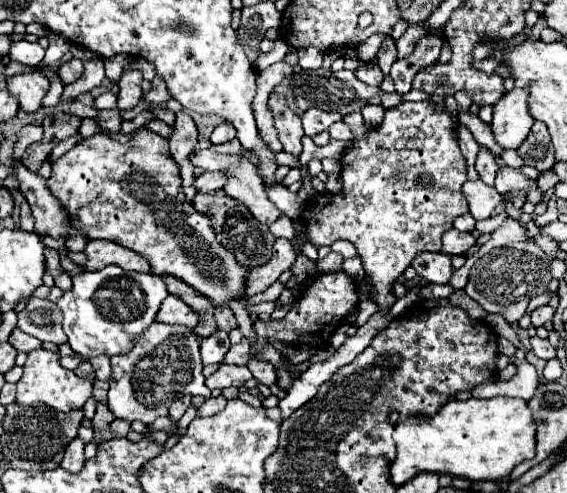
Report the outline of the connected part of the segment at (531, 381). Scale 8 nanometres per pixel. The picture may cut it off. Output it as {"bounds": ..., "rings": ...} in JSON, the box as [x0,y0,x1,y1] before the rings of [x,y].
{"bounds":[470,361,540,401],"rings":[[[516,361],[516,375],[510,381],[500,381],[500,379],[492,379],[482,383],[480,387],[474,387],[470,393],[472,397],[478,399],[486,399],[486,397],[494,397],[494,395],[508,395],[508,397],[520,397],[524,401],[532,399],[532,395],[536,393],[536,387],[540,385],[538,373],[534,369],[532,363],[524,361]]]}

